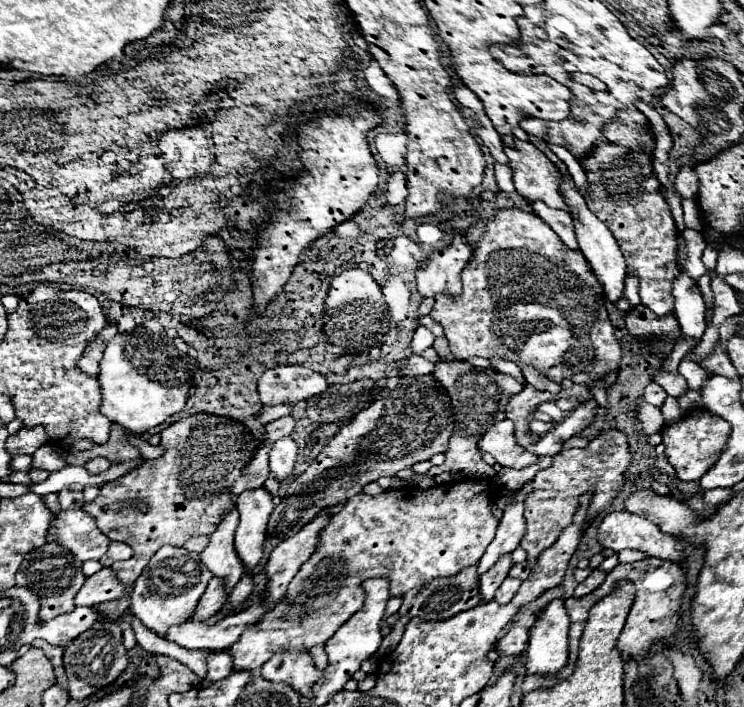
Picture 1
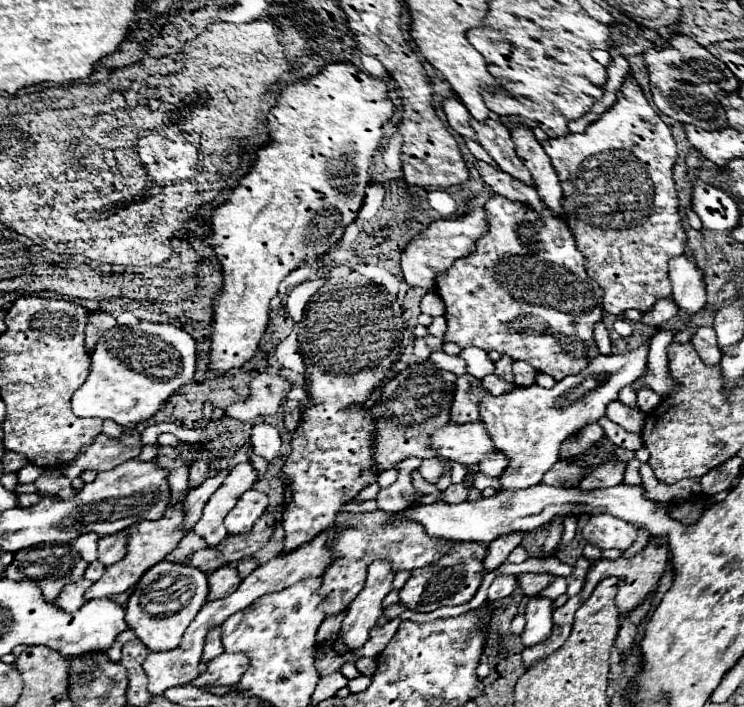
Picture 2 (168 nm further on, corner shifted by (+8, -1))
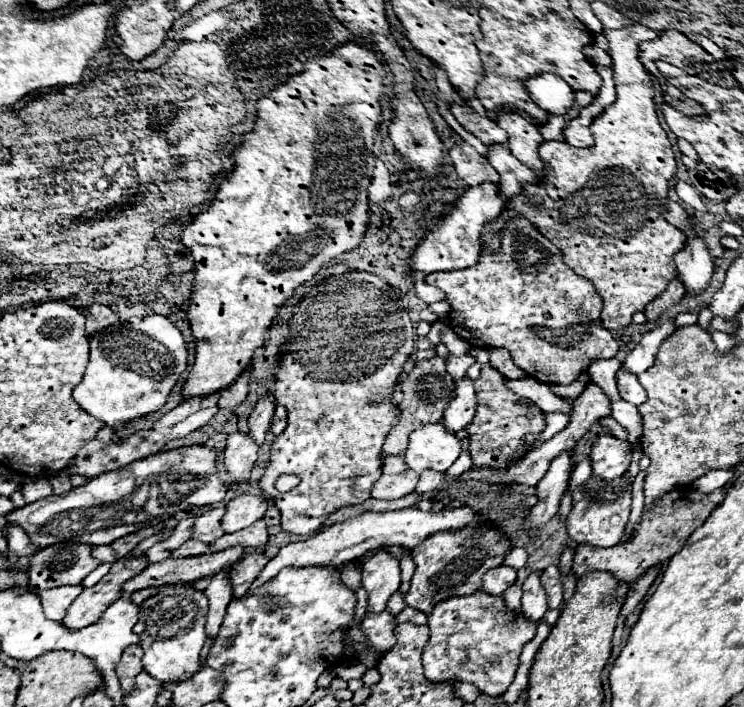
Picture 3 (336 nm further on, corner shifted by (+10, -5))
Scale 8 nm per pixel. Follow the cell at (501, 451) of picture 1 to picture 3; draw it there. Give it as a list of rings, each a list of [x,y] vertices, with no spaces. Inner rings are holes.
[[[426,424],[408,436],[404,460],[416,474],[424,470],[446,472],[458,458],[462,444],[442,424]]]

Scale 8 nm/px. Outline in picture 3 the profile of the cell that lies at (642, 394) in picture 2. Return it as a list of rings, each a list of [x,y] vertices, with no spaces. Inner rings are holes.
[[[618,370],[618,372],[616,372],[616,382],[618,382],[620,396],[622,396],[626,402],[640,406],[640,404],[646,400],[646,392],[642,390],[638,378],[636,378],[632,372],[628,372],[628,370]]]

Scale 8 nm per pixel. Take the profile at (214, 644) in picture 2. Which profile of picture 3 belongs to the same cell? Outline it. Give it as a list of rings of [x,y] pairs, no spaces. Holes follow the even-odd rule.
[[[220,570],[216,576],[212,576],[204,594],[208,594],[208,602],[210,602],[210,610],[208,610],[208,616],[206,616],[206,634],[210,638],[216,638],[220,624],[224,620],[224,614],[226,614],[226,606],[232,600],[228,570]]]

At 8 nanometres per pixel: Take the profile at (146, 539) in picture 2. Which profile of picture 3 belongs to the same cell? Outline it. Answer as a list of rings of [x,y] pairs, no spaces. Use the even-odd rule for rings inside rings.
[[[144,556],[120,558],[112,564],[112,570],[92,588],[84,588],[82,594],[70,604],[62,624],[70,630],[80,630],[94,624],[104,610],[122,596],[122,584],[146,568]]]

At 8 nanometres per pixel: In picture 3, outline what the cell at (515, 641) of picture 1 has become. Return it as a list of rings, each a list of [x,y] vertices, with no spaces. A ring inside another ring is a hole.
[[[512,586],[512,588],[508,588],[508,592],[504,592],[502,596],[504,596],[504,600],[506,600],[506,606],[508,606],[508,610],[512,610],[512,612],[520,612],[520,598],[522,598],[522,592],[520,592],[522,588],[520,586]]]

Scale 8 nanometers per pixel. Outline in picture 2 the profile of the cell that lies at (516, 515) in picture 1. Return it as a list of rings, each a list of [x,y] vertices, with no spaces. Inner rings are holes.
[[[648,342],[634,352],[628,354],[610,354],[596,356],[590,364],[576,376],[566,376],[552,388],[544,388],[538,384],[518,386],[500,396],[484,396],[480,402],[480,420],[486,424],[490,436],[494,438],[496,448],[500,448],[508,456],[508,466],[500,476],[502,492],[516,492],[530,488],[542,480],[542,474],[554,466],[560,458],[560,444],[576,430],[582,430],[588,424],[598,422],[606,414],[606,406],[618,398],[618,392],[638,380],[646,370],[646,352]],[[604,376],[602,386],[586,394],[582,400],[572,402],[570,406],[560,406],[560,400],[568,394],[570,388],[578,386],[586,378]]]

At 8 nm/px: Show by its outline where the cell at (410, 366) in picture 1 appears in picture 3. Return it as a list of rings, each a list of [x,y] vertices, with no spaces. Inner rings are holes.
[[[468,352],[468,354],[462,354],[462,356],[450,356],[446,360],[446,368],[450,372],[450,376],[454,376],[454,380],[462,378],[466,374],[466,370],[476,362],[476,358]]]

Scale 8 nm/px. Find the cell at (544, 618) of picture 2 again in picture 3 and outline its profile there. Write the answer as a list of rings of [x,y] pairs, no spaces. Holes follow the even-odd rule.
[[[532,572],[522,584],[522,612],[532,622],[538,622],[548,610],[546,592],[540,584],[540,574],[542,572]]]

